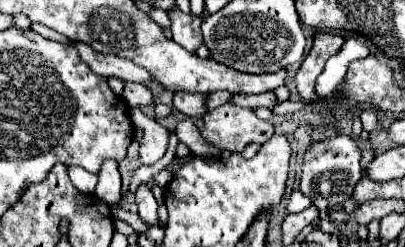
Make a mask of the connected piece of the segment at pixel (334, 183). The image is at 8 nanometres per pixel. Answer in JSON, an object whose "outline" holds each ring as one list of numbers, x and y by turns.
{"outline":[[329,136,325,140,313,142,305,154,303,154,303,164,301,164,301,180,299,180,299,190,313,200,313,204,319,210,327,210,327,206,341,204,345,202,359,178,363,176,363,170,359,166,361,150,357,148,355,140,351,136]]}

